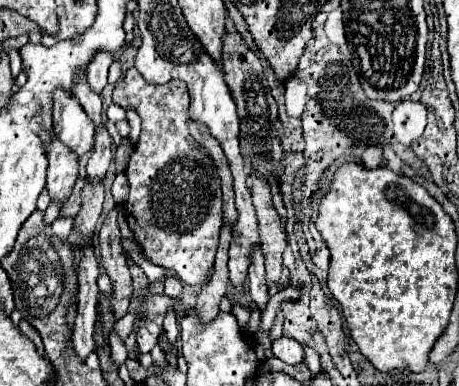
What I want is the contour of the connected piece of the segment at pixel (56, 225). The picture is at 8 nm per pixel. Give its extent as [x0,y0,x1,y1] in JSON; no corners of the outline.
[51,218,73,240]

